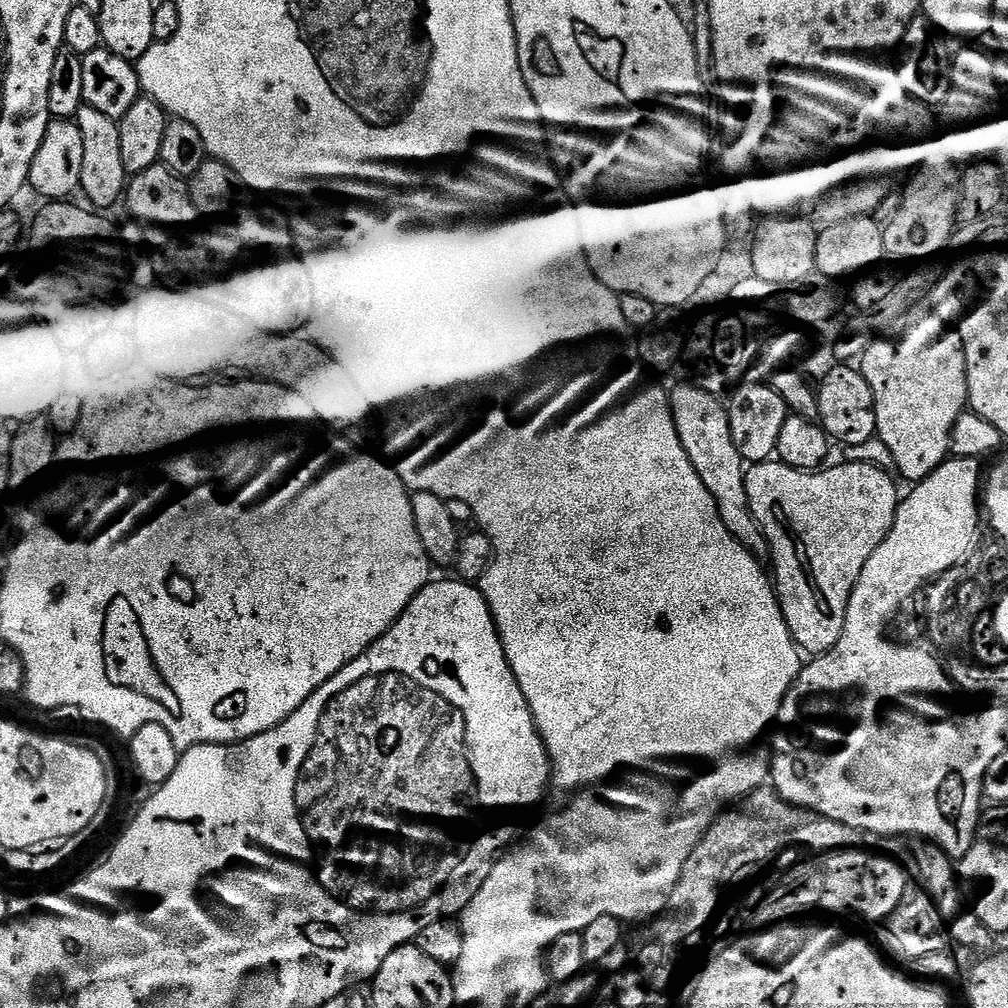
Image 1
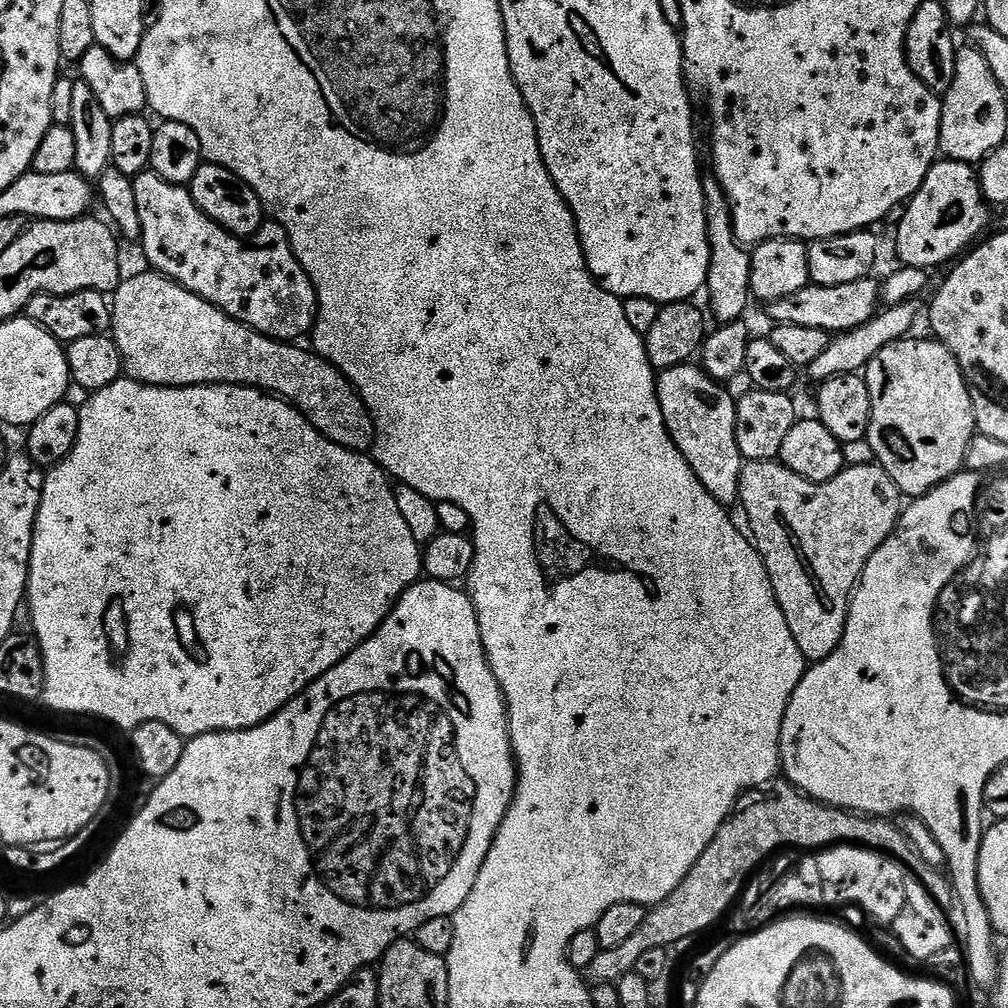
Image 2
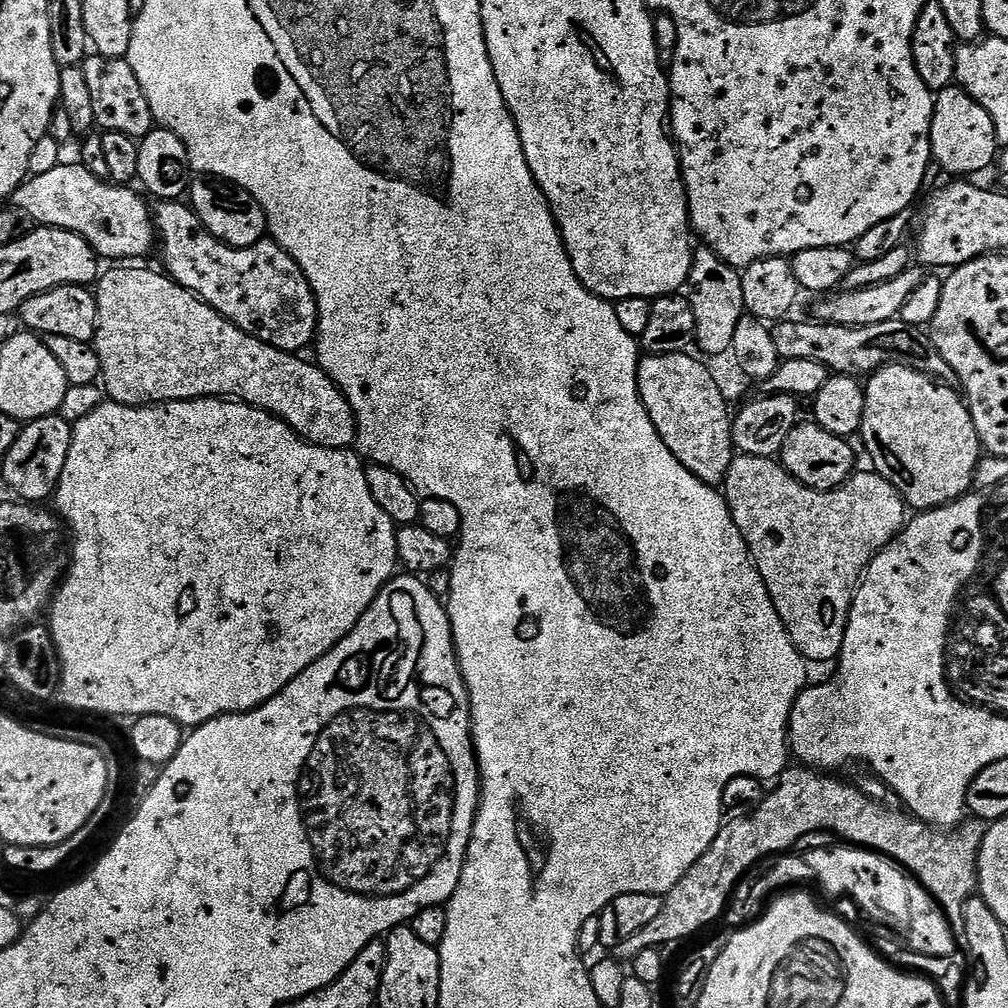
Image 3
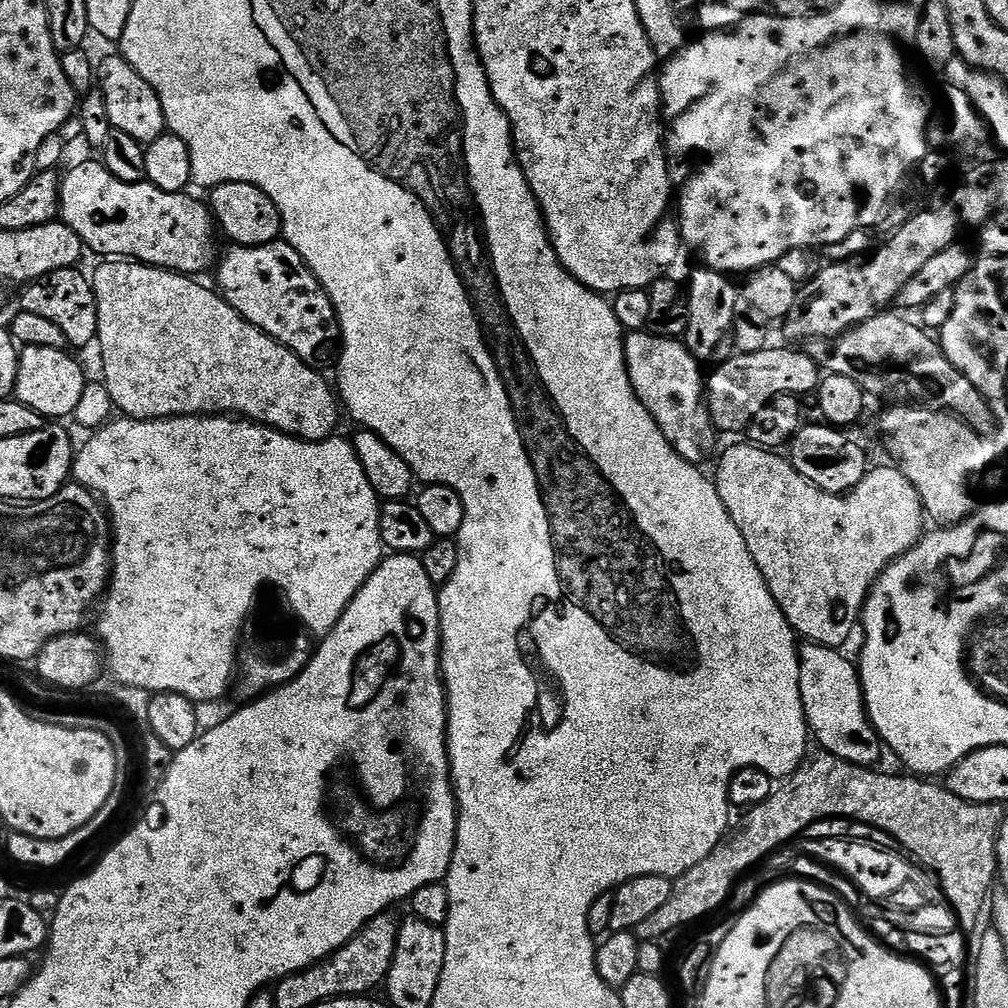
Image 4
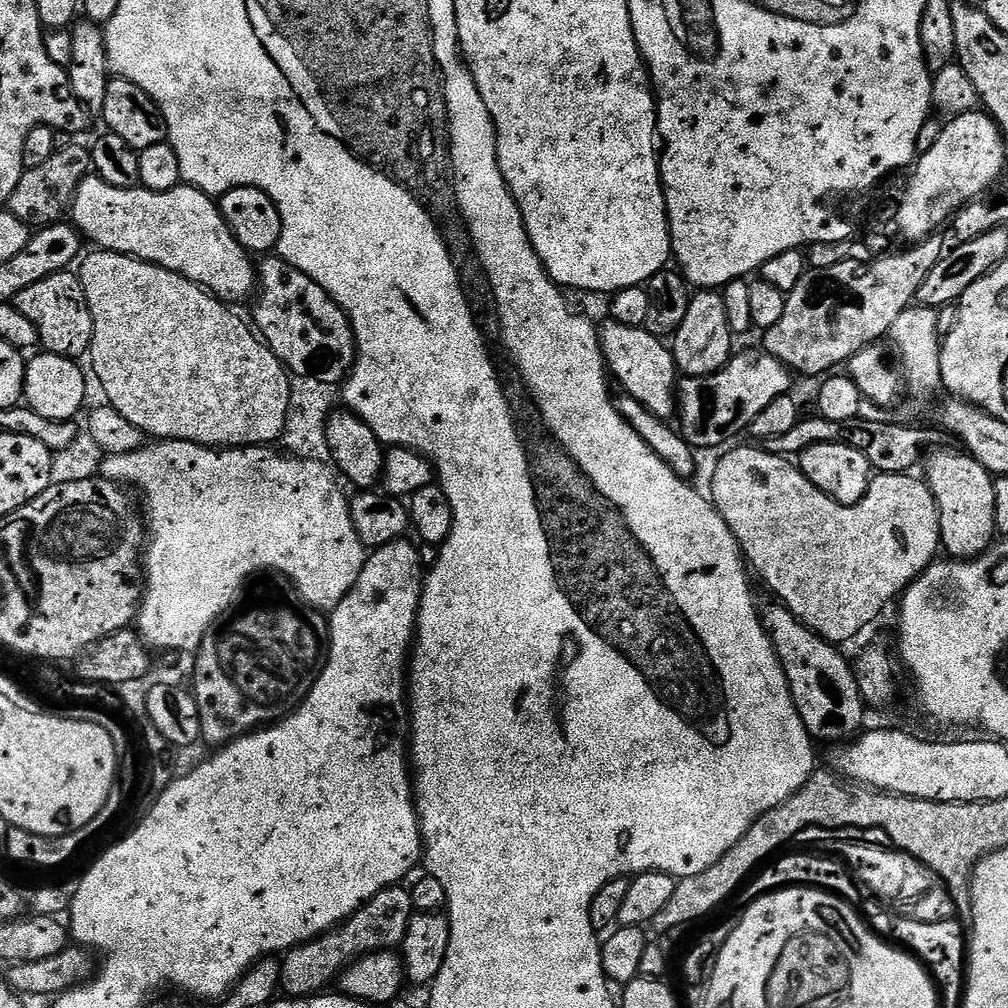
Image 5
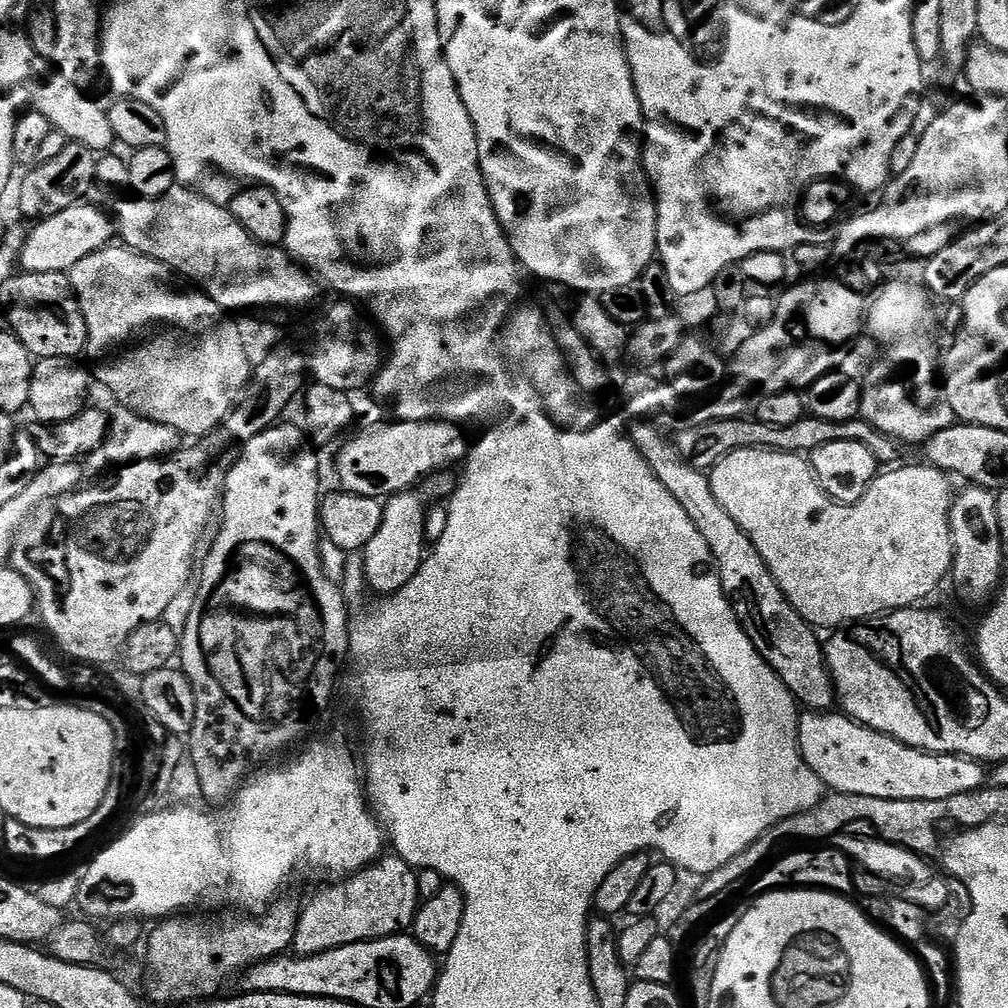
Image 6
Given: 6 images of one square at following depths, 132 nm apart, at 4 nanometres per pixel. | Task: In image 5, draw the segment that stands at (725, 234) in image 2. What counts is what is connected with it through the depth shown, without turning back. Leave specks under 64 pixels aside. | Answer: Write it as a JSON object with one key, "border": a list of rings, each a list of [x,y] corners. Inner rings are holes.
{"border":[[[700,290],[689,299],[686,318],[682,318],[682,326],[671,337],[670,347],[677,369],[684,376],[709,376],[732,359],[732,340],[734,334],[726,322],[723,295],[716,290]]]}

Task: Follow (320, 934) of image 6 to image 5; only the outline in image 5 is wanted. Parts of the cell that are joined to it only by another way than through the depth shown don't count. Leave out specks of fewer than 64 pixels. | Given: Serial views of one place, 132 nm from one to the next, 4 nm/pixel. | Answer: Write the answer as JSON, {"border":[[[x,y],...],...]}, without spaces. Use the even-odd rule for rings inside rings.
{"border":[[[393,886],[382,890],[364,903],[352,917],[336,925],[331,932],[283,953],[280,960],[280,986],[283,995],[299,998],[323,993],[327,989],[324,987],[331,980],[333,983],[353,960],[381,950],[399,949],[406,938],[406,926],[410,926],[413,915],[412,893],[407,887]]]}

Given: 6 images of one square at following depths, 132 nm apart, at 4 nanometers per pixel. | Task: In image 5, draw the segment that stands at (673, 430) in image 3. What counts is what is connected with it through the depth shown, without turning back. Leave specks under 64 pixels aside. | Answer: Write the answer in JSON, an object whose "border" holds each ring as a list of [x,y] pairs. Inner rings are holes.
{"border":[[[611,318],[605,320],[605,324],[601,323],[598,328],[600,345],[604,355],[604,363],[608,365],[608,371],[614,377],[615,383],[617,380],[624,387],[621,389],[627,395],[632,396],[638,402],[642,402],[642,406],[649,408],[659,420],[671,421],[676,412],[676,386],[678,383],[678,369],[672,357],[671,347],[661,337],[650,334],[644,328],[626,326]]]}

